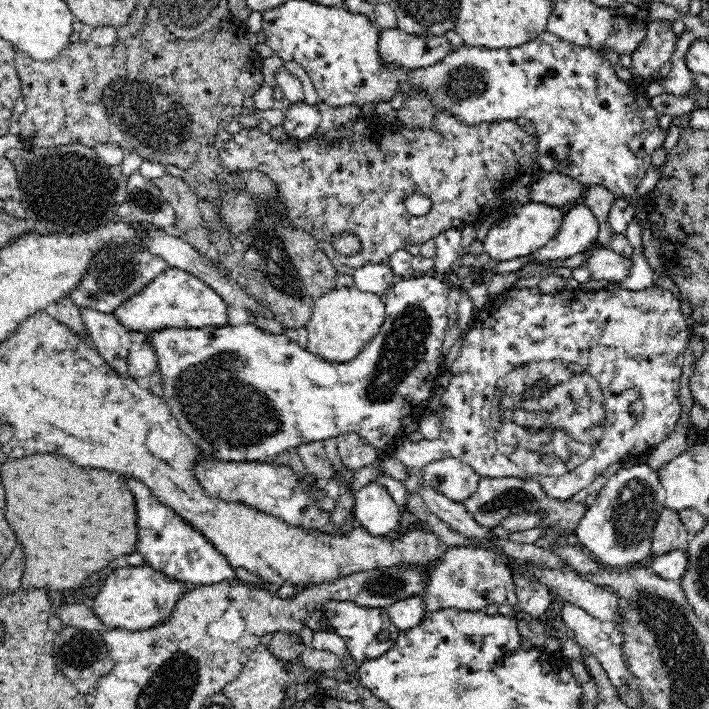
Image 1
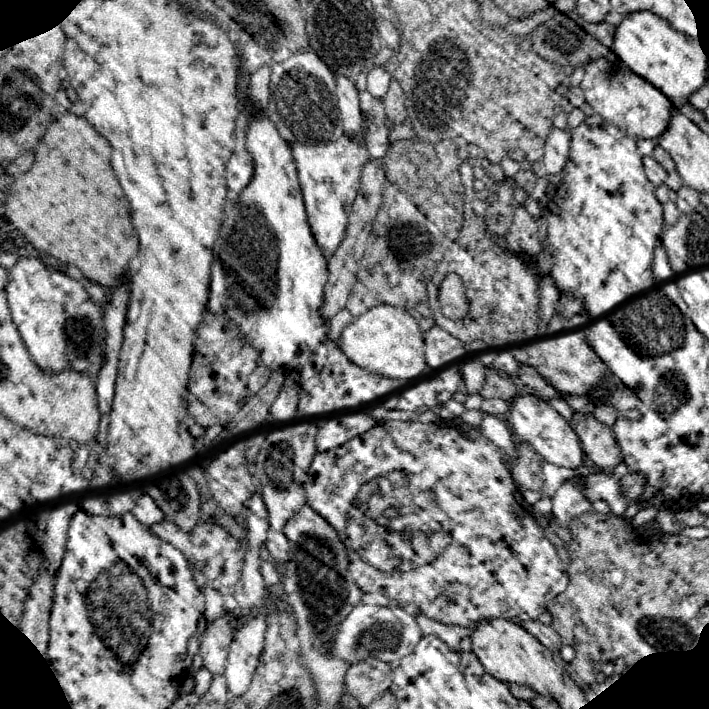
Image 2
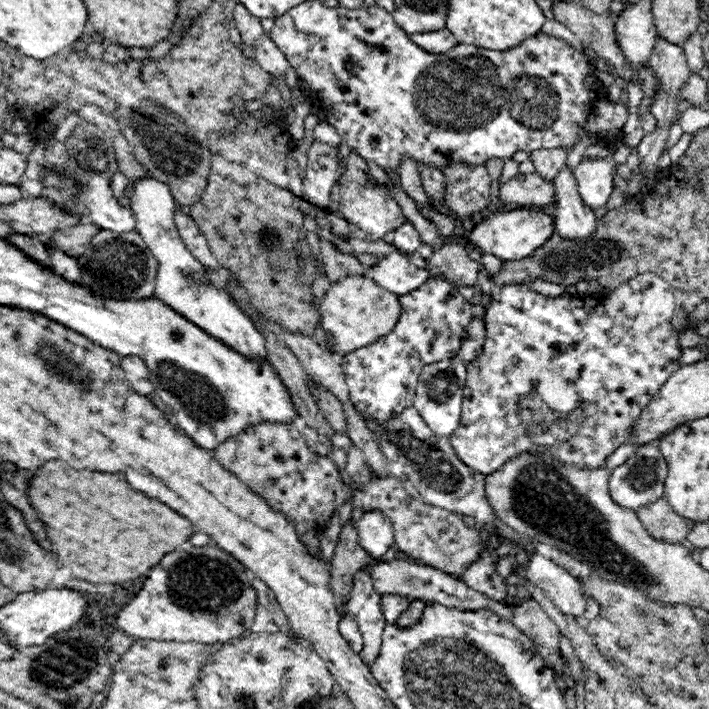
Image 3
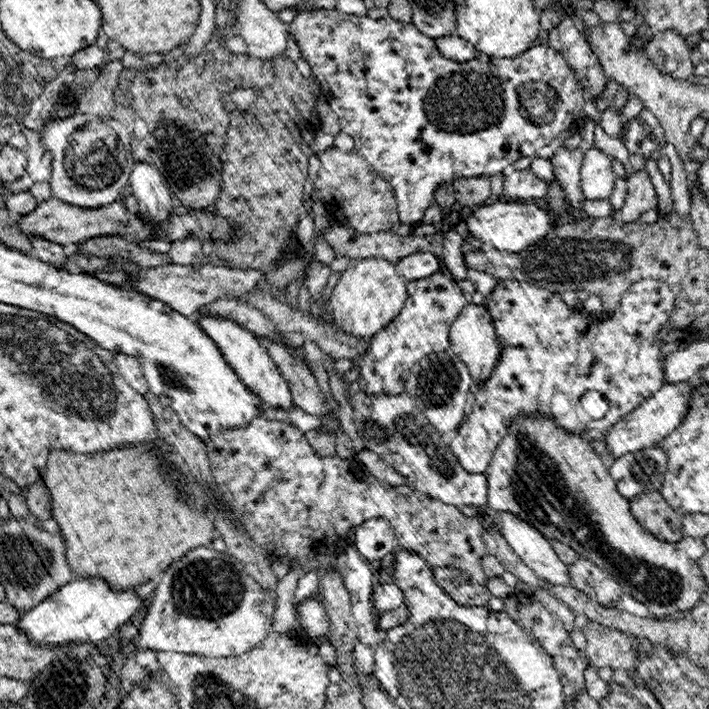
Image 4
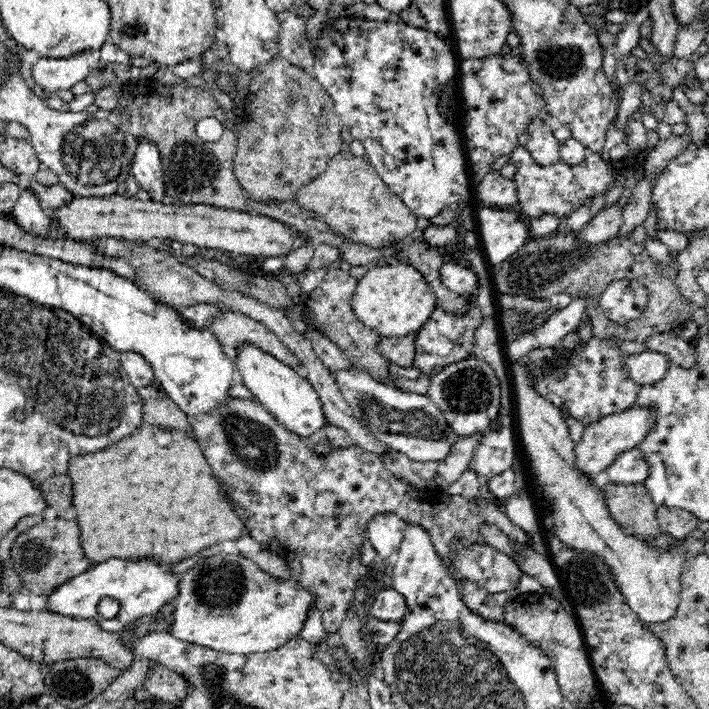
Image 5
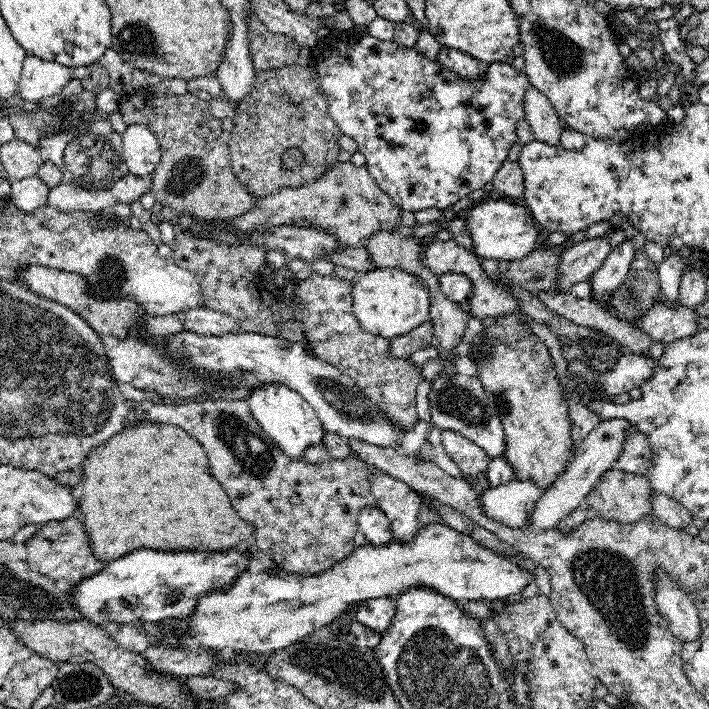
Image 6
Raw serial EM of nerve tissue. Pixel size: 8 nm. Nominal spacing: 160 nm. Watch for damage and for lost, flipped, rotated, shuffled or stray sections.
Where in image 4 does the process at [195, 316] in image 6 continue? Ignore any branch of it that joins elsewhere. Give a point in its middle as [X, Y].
[305, 389]

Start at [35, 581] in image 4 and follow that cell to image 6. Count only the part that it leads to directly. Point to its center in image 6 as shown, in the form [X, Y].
[61, 549]

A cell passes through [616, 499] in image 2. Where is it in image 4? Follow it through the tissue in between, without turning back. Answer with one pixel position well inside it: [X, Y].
[599, 177]

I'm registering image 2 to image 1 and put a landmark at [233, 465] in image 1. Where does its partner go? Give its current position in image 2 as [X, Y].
[208, 314]

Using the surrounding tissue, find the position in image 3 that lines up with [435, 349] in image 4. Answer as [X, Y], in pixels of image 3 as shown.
[442, 360]

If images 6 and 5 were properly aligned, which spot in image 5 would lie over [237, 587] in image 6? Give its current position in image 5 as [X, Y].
[243, 586]

